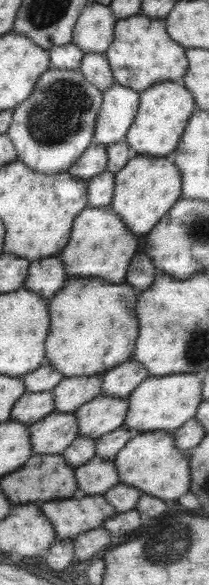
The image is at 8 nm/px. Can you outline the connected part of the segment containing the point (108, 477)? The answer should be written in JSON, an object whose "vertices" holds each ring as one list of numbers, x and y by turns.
{"vertices":[[94,455,86,464,75,468,78,495,102,495,119,483,112,460]]}

